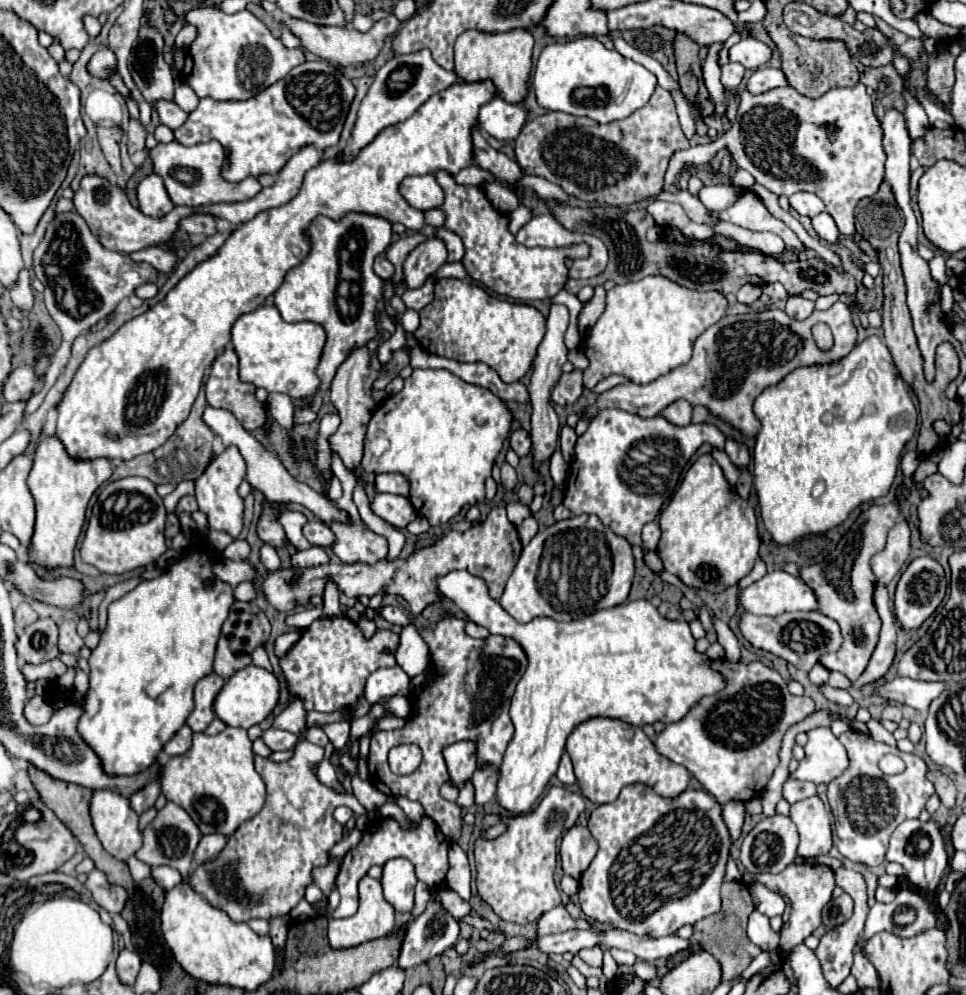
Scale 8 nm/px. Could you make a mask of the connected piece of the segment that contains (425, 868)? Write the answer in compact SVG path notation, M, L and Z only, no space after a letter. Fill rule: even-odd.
M420 811L420 825L412 831L402 829L394 819L390 817L380 817L368 823L368 827L362 833L360 843L350 849L344 857L340 875L338 875L338 893L340 893L340 905L332 911L334 919L342 919L342 917L350 917L358 911L358 879L362 879L368 869L372 865L384 865L386 861L394 859L394 857L406 857L414 863L416 867L416 875L420 881L424 881L428 887L440 887L446 879L446 871L448 871L448 839L442 835L442 831L438 831L436 823L432 819L428 819L424 815L424 811Z

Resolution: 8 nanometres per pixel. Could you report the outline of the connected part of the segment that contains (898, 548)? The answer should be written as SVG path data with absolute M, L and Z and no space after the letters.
M902 519L890 529L886 547L870 559L876 581L880 585L888 585L900 573L908 555L910 555L910 529L908 523Z

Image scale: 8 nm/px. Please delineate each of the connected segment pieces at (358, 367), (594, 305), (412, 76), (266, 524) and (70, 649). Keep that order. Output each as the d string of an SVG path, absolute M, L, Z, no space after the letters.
M366 347L354 349L350 353L350 357L336 371L336 377L334 377L332 387L330 387L330 399L332 399L332 403L338 409L338 415L342 419L338 431L330 437L330 445L342 457L342 461L344 461L344 465L348 469L354 469L362 461L362 447L364 447L366 425L368 425L368 421L372 417L372 411L376 409L370 393L372 393L372 383L378 377L378 371L372 371L368 363L370 363L368 349Z
M598 285L594 297L582 307L582 313L580 313L580 317L578 317L580 331L588 331L588 329L598 321L598 317L600 317L602 311L604 311L604 297L606 297L606 291L604 291L602 285Z
M428 49L418 51L418 53L410 53L410 55L398 55L392 57L378 73L376 79L372 83L372 87L368 89L366 97L360 103L358 109L358 117L352 129L352 137L346 145L346 149L342 151L342 157L346 161L352 161L362 147L366 147L368 143L372 143L376 139L376 135L390 127L396 125L400 121L406 121L424 101L428 101L432 95L448 89L450 85L454 85L458 77L454 77L454 71L446 71L442 69L434 59L432 53Z
M268 501L264 503L256 533L266 545L272 545L272 547L284 547L286 545L288 539L286 539L286 533L278 521L284 509L286 509L286 503L268 503Z
M66 619L60 623L60 637L58 637L58 647L62 653L72 653L78 655L80 647L84 645L84 639L76 633L76 621Z

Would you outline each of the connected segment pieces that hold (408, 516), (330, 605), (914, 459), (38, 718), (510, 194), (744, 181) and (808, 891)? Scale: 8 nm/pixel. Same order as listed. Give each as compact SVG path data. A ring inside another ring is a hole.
M376 495L370 503L370 509L382 517L392 527L404 529L410 521L414 521L418 515L414 513L414 507L408 497L402 495Z
M328 583L324 589L324 617L338 617L338 615L344 615L338 601L338 589L334 583Z
M908 451L908 453L902 457L902 463L900 463L900 469L902 469L904 477L912 477L914 471L916 471L916 467L918 467L918 463L920 463L918 453L916 453L916 451Z
M32 697L24 709L24 715L30 723L42 725L54 715L54 705L46 697Z
M488 183L484 185L484 191L488 195L488 199L492 201L494 207L498 207L500 211L514 211L518 207L518 197L514 191L498 185L498 183Z
M738 169L738 171L734 173L734 179L732 179L732 183L734 183L736 187L740 187L740 189L748 189L748 187L752 187L756 181L754 181L754 177L752 177L748 171L742 171L742 169Z
M802 863L802 865L790 865L786 871L772 875L772 873L762 873L756 875L756 881L762 883L766 889L780 893L782 897L790 899L786 901L786 911L784 911L784 925L780 931L780 949L790 951L792 947L800 945L816 927L822 925L820 913L822 907L830 901L832 889L834 889L834 871L826 865L818 863Z

